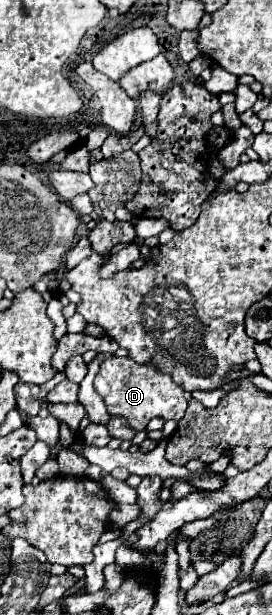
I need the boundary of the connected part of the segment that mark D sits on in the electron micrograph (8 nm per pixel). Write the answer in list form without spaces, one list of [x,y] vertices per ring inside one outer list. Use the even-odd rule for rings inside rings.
[[[108,358],[108,360],[104,360],[104,362],[100,364],[100,372],[98,372],[96,380],[94,380],[94,388],[96,388],[96,392],[102,396],[102,400],[104,400],[104,404],[106,404],[106,410],[108,410],[110,414],[128,418],[128,424],[130,424],[136,432],[138,432],[138,430],[144,430],[146,424],[148,424],[154,416],[160,416],[160,418],[164,418],[164,420],[180,420],[180,418],[184,416],[184,412],[186,412],[186,406],[188,406],[188,402],[186,402],[186,398],[184,398],[182,386],[174,384],[168,374],[158,372],[158,370],[156,370],[154,366],[150,366],[150,364],[142,364],[142,366],[140,366],[140,364],[136,364],[132,358]]]

